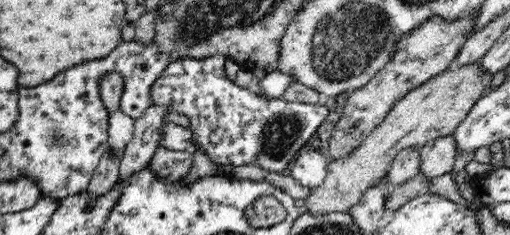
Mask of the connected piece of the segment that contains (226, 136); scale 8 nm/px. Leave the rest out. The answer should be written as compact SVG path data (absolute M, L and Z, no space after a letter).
M224 55L208 56L208 58L180 58L171 62L154 83L151 90L152 102L160 106L171 106L175 112L186 114L190 118L190 130L194 132L195 146L210 154L210 159L229 170L232 166L256 163L266 171L281 172L294 160L296 152L306 145L318 126L326 120L328 108L312 103L294 103L282 99L260 97L249 94L246 90L233 84L225 73Z

